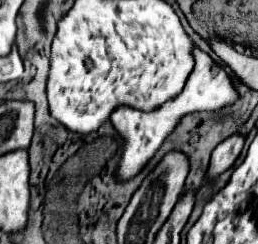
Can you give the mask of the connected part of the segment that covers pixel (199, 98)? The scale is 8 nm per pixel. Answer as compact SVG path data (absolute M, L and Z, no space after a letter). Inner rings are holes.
M195 49L193 55L195 55L195 69L181 95L177 95L175 99L167 101L165 105L161 105L157 111L151 111L151 113L143 113L131 107L119 107L113 111L111 123L117 129L119 137L125 141L119 163L115 167L115 175L113 175L119 183L133 179L145 169L145 165L155 157L155 153L161 149L165 139L175 131L175 127L181 123L185 115L197 113L197 111L221 111L223 107L229 107L239 101L239 91L235 89L229 73L201 49Z

